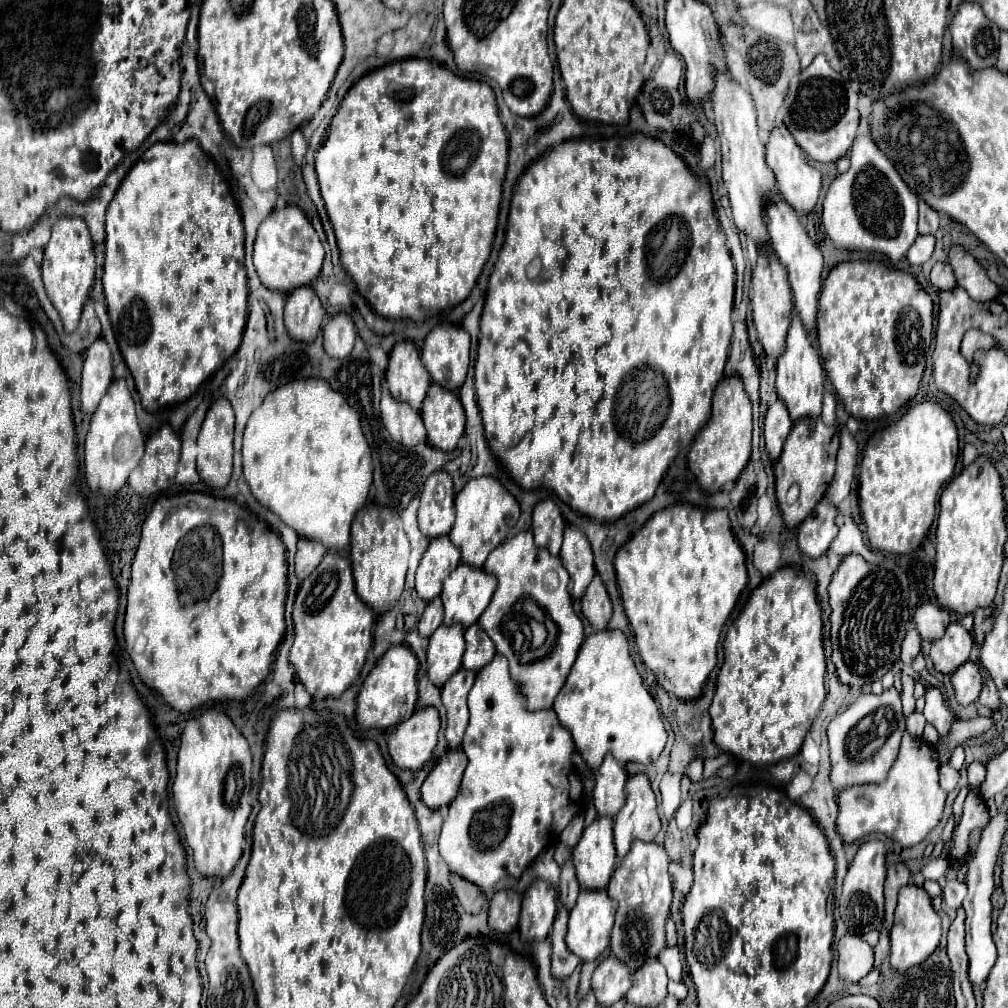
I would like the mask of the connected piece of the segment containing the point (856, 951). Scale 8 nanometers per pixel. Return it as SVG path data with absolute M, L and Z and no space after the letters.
M854 933L844 935L838 943L838 971L840 971L840 975L846 981L856 983L864 975L868 975L872 967L874 967L872 947L862 937L858 937Z

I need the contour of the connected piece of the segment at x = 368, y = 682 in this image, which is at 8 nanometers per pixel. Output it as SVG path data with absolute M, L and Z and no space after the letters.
M404 645L390 647L376 661L374 669L364 679L362 689L356 697L358 725L364 729L388 729L388 727L398 725L400 721L406 721L416 709L416 699L418 699L416 671L418 671L418 659L410 651L410 647L404 647Z

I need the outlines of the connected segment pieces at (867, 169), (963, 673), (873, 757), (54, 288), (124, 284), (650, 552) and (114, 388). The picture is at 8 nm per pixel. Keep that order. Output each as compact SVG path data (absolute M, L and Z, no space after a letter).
M858 135L854 139L850 169L832 181L824 197L822 223L836 247L884 253L894 263L908 253L918 237L918 197L904 185L892 161L888 161L870 135Z
M966 661L964 665L960 665L960 669L952 671L950 681L954 687L956 701L960 705L970 705L978 699L978 695L982 691L982 677L980 675L982 675L982 671L972 661Z
M892 687L882 695L860 695L828 727L830 741L830 781L834 789L858 783L882 783L896 761L900 739L906 731L900 693Z
M60 217L52 227L50 243L44 249L42 277L44 277L46 295L60 313L66 333L72 333L80 323L84 301L88 299L88 293L94 283L94 269L96 269L94 243L90 239L90 231L86 223L78 217Z
M186 141L186 143L154 143L142 159L128 171L126 179L122 181L118 193L114 195L108 213L106 213L106 261L104 261L104 297L106 297L106 307L112 319L112 327L118 339L118 347L122 351L122 357L136 381L136 389L142 399L142 407L146 411L158 411L166 405L178 405L190 399L198 387L214 373L218 371L226 359L234 355L242 341L244 325L246 325L246 315L248 315L248 279L246 279L246 269L244 269L244 225L242 217L238 211L238 205L224 183L222 175L218 173L214 161L196 145L196 141Z
M690 503L672 505L652 515L616 553L614 559L624 611L632 623L636 645L646 667L656 675L658 685L680 699L696 699L710 671L718 663L718 641L722 629L748 583L746 555L732 533L728 513L704 509Z
M116 379L108 387L108 393L102 397L98 409L94 411L86 435L86 459L84 459L86 485L92 491L100 491L104 497L118 493L126 485L132 469L140 463L140 457L144 455L144 443L146 437L140 431L134 401L126 387L126 381Z

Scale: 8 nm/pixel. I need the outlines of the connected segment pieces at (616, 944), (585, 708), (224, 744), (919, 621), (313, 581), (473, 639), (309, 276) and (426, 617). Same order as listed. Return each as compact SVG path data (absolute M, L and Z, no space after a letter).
M634 841L630 853L618 863L612 879L606 887L606 893L618 903L616 921L612 927L610 951L618 961L628 965L634 973L648 959L658 957L666 947L666 919L670 915L672 903L672 881L668 877L670 857L666 849L658 843Z
M598 631L582 643L572 673L554 701L554 711L572 733L578 753L592 771L600 767L608 753L620 765L648 765L660 757L668 739L658 705L630 657L622 631Z
M206 709L200 717L188 719L182 731L176 781L172 785L176 813L180 823L184 823L186 841L194 853L194 867L204 877L228 877L236 867L236 861L242 857L244 849L244 827L250 815L250 787L252 787L252 753L246 737L234 727L232 719L220 713L218 709Z
M928 603L916 609L914 613L914 623L922 639L934 641L944 635L944 629L952 621L952 615L944 609L940 609L936 603Z
M326 553L322 563L300 583L294 601L294 645L290 663L300 683L314 699L340 697L360 675L366 653L372 645L376 615L356 597L352 581L352 563L340 553Z
M478 625L468 627L464 637L466 637L466 653L462 659L462 667L472 669L472 671L480 671L496 655L494 643Z
M288 205L284 209L276 209L260 223L254 241L254 267L258 271L260 281L268 289L290 293L300 285L310 285L318 277L322 261L324 261L324 247L312 223L298 207Z
M440 599L430 601L430 603L426 605L422 617L420 617L418 633L420 633L422 637L430 637L430 635L434 633L434 629L442 625L442 617L444 617L444 613L442 613L442 601L440 601Z

